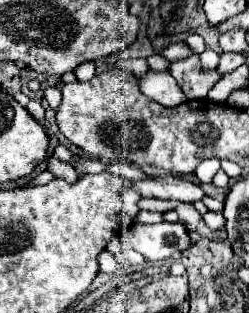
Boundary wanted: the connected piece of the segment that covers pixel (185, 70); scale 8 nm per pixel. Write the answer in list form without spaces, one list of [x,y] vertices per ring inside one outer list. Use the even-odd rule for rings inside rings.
[[[196,54],[170,62],[168,72],[176,78],[182,92],[188,96],[188,100],[204,100],[208,90],[224,76],[218,70],[204,70],[200,58]]]

